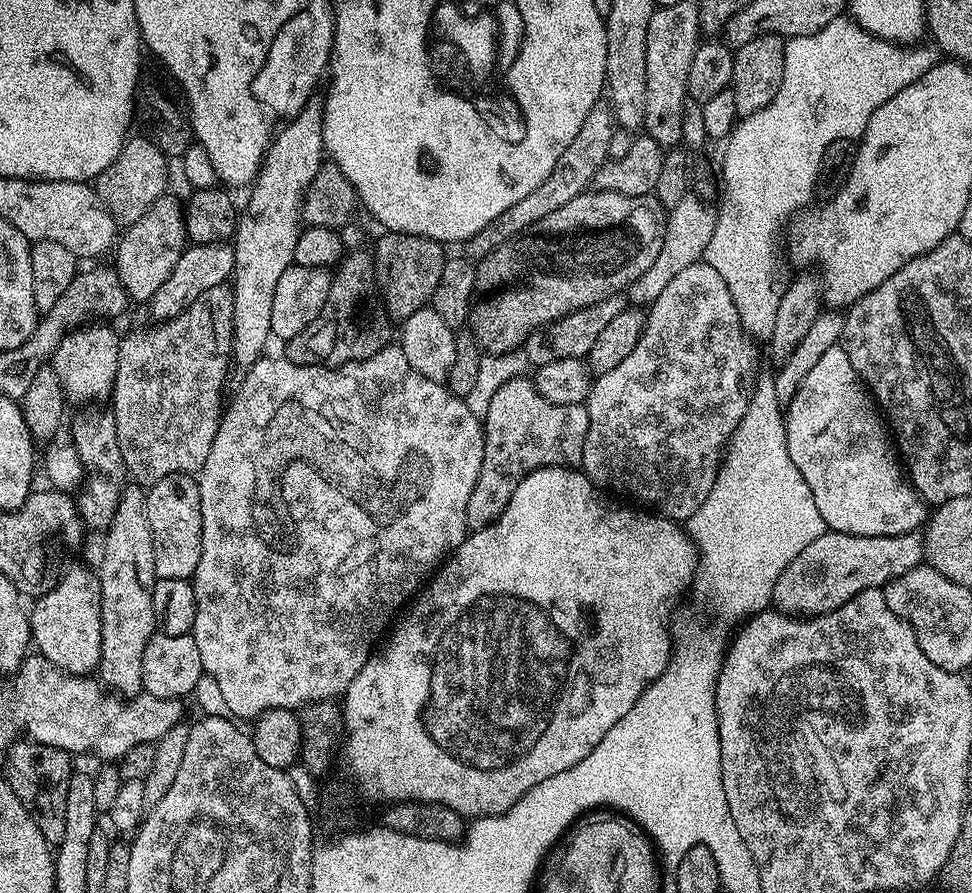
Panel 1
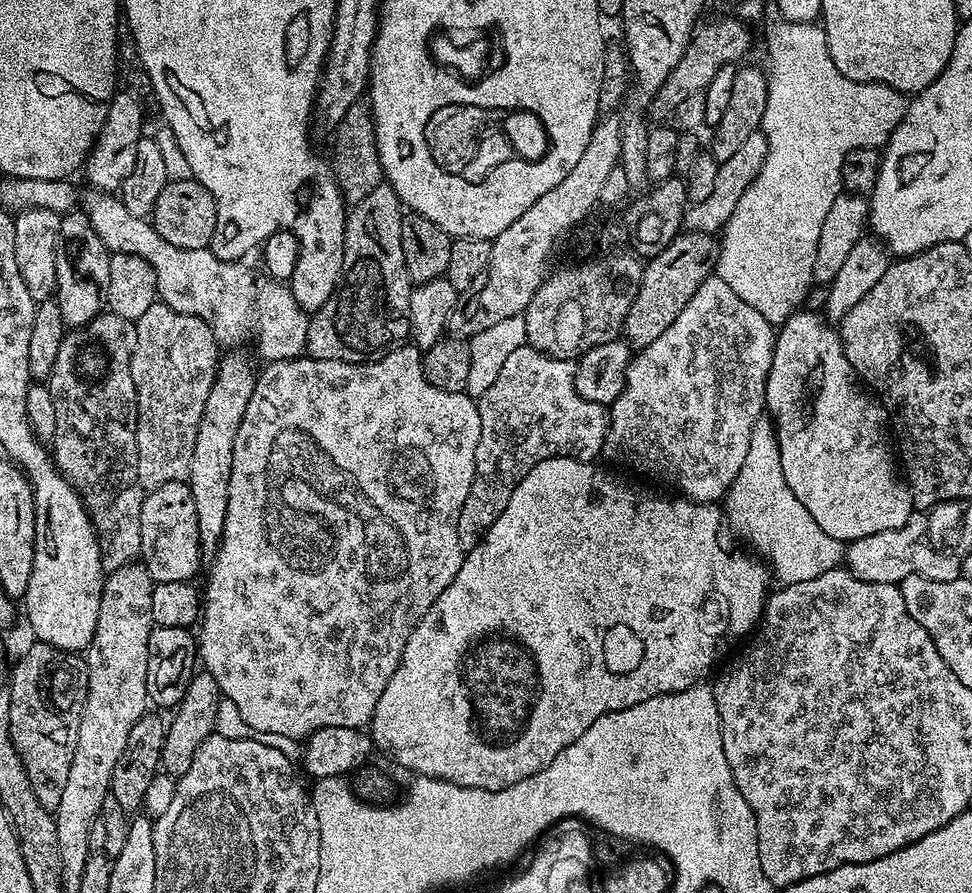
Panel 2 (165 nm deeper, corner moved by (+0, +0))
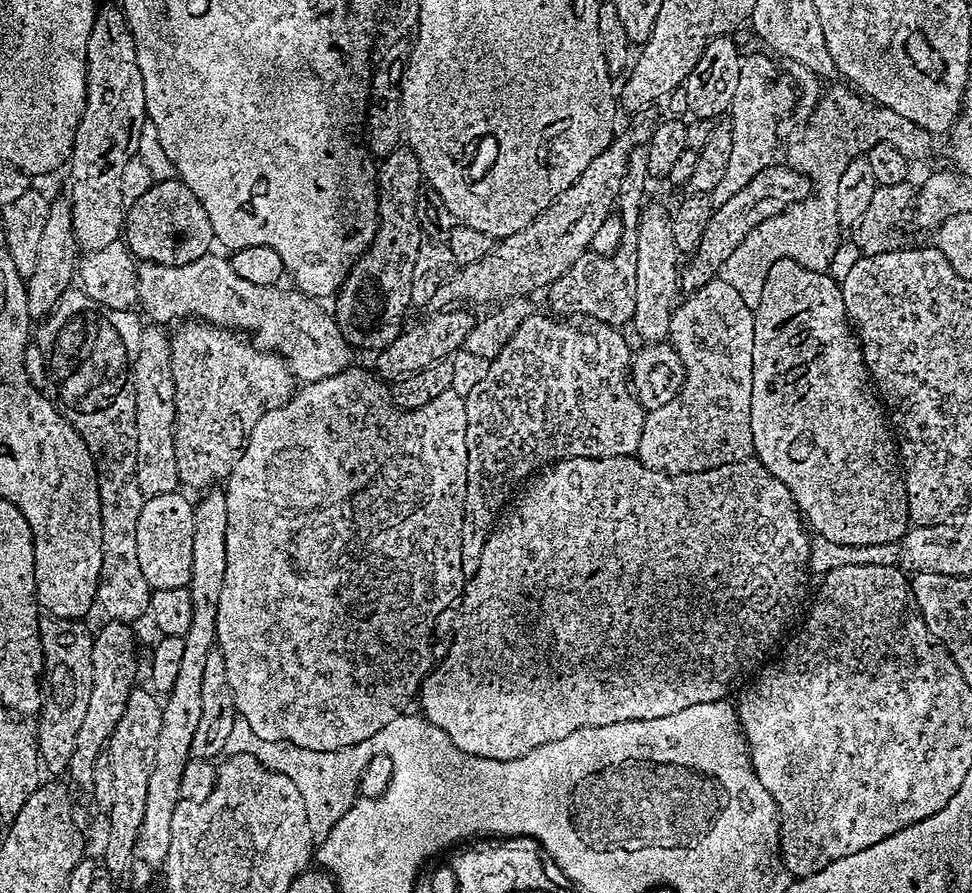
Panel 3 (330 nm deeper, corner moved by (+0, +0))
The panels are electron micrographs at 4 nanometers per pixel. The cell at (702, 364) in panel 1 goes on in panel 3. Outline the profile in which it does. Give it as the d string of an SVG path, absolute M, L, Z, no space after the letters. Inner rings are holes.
M719 278L706 282L706 286L696 289L695 292L685 295L683 299L676 305L676 311L672 313L672 321L670 322L670 330L668 331L672 349L678 354L678 358L682 358L682 366L684 367L684 385L679 394L670 402L666 402L666 406L658 406L658 410L647 413L642 426L641 438L638 440L637 450L634 453L636 459L640 460L650 470L658 470L659 472L671 472L677 476L683 472L705 472L706 470L714 470L718 466L726 466L734 462L742 462L749 459L753 455L752 435L750 434L750 394L754 386L754 378L752 371L754 370L754 309L746 306L746 302L742 302L738 290L734 290L734 286L730 286L724 280Z

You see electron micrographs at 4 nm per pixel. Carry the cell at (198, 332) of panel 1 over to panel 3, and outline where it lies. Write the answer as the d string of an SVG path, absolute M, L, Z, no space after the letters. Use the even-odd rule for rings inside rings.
M148 326L140 333L138 354L132 366L132 385L136 391L136 437L138 438L138 462L136 481L145 498L158 494L170 494L181 487L178 464L174 450L176 407L174 406L174 382L172 381L172 345L165 329Z

